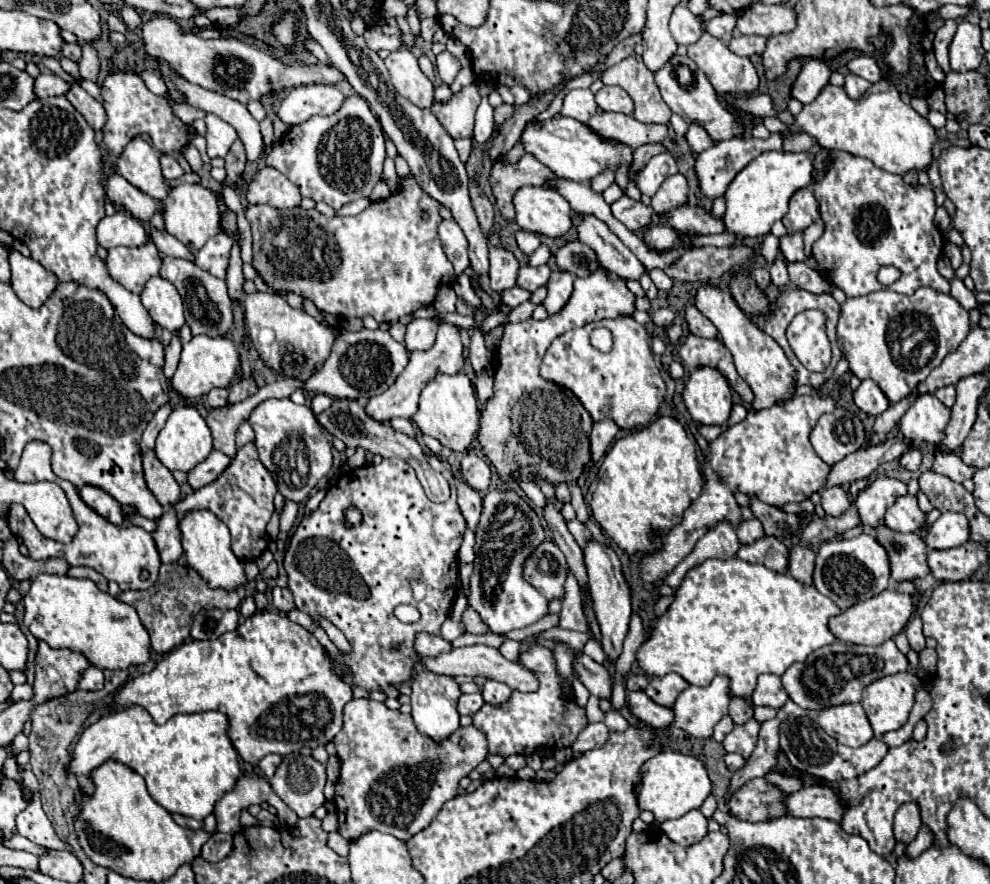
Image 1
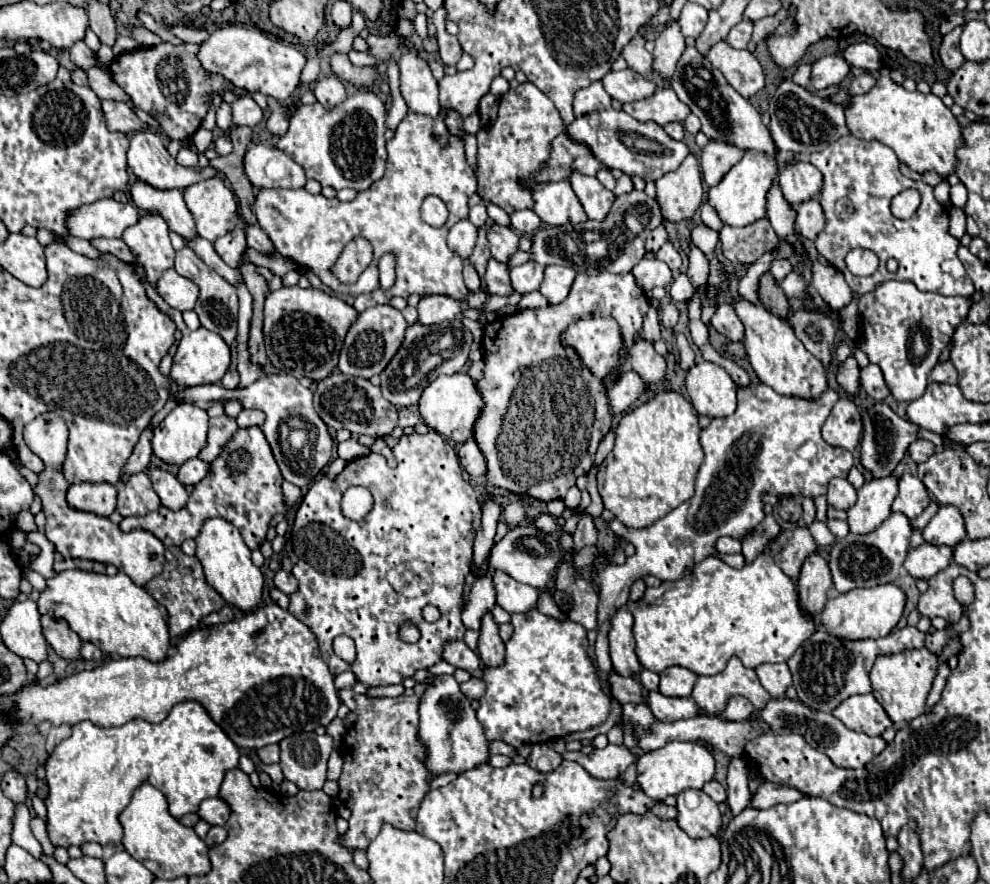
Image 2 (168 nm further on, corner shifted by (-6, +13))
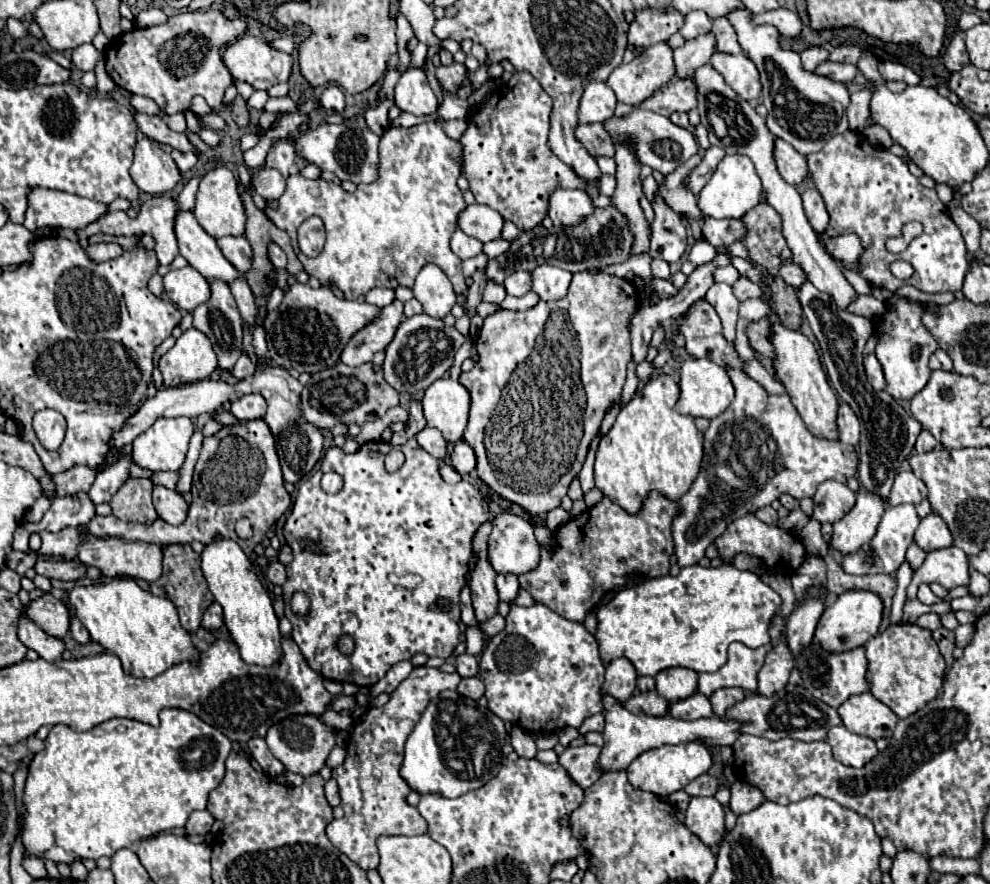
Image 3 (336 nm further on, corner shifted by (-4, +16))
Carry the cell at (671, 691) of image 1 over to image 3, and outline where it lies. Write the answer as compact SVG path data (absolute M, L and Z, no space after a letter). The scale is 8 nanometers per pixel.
M668 668L656 674L656 692L666 700L692 696L698 686L698 674L688 668Z

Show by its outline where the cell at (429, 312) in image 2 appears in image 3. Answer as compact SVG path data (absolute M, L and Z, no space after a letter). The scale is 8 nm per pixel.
M434 264L422 268L422 272L416 276L416 284L412 290L414 298L432 318L444 318L446 314L450 314L450 308L458 300L454 290L450 288L450 280L446 280L446 274Z

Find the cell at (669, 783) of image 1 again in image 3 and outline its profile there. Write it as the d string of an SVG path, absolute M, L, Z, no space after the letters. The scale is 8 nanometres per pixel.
M684 742L684 744L676 744L676 746L666 744L660 748L646 750L626 768L626 772L628 772L628 780L634 788L652 792L656 796L670 796L670 794L682 790L694 778L708 772L710 766L712 766L712 758L702 742Z

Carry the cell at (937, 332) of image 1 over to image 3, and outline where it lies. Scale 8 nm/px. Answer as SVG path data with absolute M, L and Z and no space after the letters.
M892 294L884 302L884 314L882 318L874 324L878 344L876 344L876 358L882 364L884 376L886 376L886 392L896 398L896 400L910 400L914 394L918 394L928 378L930 378L930 368L928 368L928 358L940 348L938 340L928 332L928 328L922 324L922 316L926 308L936 308L934 302L914 302L908 298L902 298L898 294Z

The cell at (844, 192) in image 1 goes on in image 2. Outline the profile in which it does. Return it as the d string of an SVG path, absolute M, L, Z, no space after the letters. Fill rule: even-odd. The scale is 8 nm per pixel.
M854 135L840 137L826 149L812 153L810 163L822 173L822 189L818 201L826 215L826 227L816 237L816 249L824 255L846 279L852 291L866 295L874 291L884 281L910 281L920 291L934 291L940 295L962 295L970 297L974 285L966 275L962 261L958 259L960 241L948 233L948 211L940 205L932 193L932 187L924 181L912 181L904 177L898 169L896 153L880 141L864 141ZM904 189L918 189L922 193L922 203L916 213L900 221L890 213L890 201ZM850 249L870 249L878 255L880 267L870 277L856 277L848 271L844 257ZM894 257L898 261L898 273L886 269L886 261Z

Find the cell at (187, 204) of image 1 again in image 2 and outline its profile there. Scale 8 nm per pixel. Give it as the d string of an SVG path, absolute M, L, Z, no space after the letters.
M218 177L184 189L184 201L196 219L198 235L208 241L216 241L238 225L238 201Z

